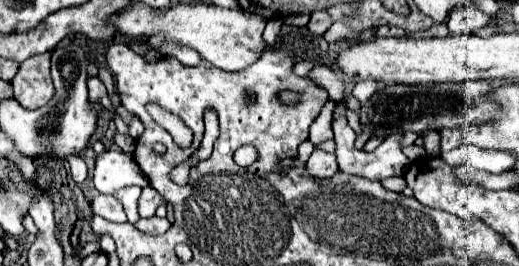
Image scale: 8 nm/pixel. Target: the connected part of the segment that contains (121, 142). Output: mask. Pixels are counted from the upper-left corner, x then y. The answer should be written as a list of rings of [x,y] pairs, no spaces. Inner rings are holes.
[[[115,135],[113,143],[125,153],[133,153],[135,150],[135,140],[128,135]]]

